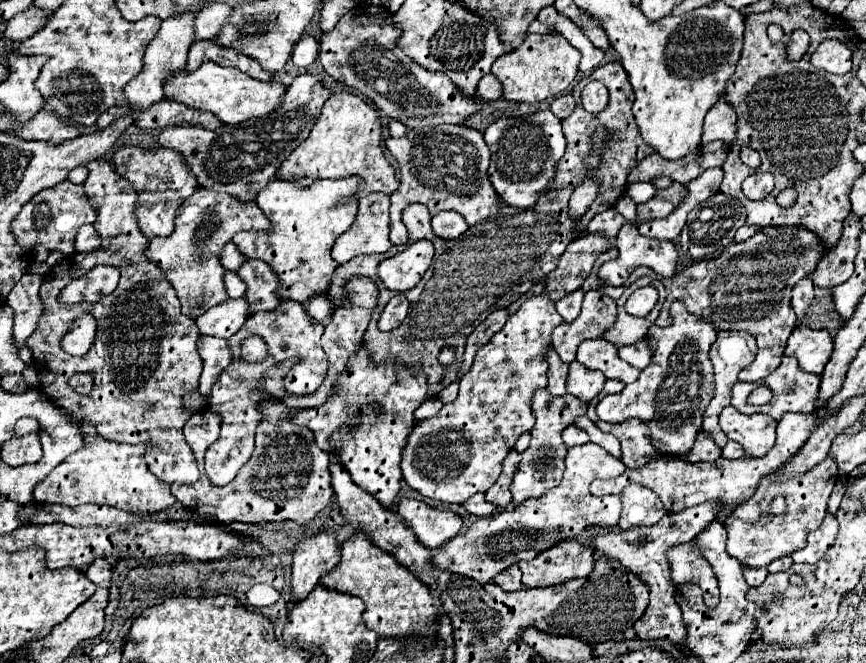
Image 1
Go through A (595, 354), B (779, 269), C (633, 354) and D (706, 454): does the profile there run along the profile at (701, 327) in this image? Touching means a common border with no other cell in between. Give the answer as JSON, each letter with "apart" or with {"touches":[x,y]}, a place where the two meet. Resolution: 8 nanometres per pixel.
{"A":{"touches":[635,380]},"B":{"touches":[688,312]},"C":{"touches":[651,351]},"D":{"touches":[692,445]}}

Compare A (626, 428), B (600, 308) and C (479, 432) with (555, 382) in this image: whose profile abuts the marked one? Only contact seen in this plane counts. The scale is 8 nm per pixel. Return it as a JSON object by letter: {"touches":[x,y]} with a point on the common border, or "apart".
{"A":"apart","B":{"touches":[559,356]},"C":{"touches":[547,365]}}

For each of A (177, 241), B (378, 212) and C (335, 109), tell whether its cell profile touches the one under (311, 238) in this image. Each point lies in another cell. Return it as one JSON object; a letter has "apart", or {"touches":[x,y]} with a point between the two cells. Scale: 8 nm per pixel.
{"A":{"touches":[256,230]},"B":{"touches":[342,233]},"C":{"touches":[317,179]}}

